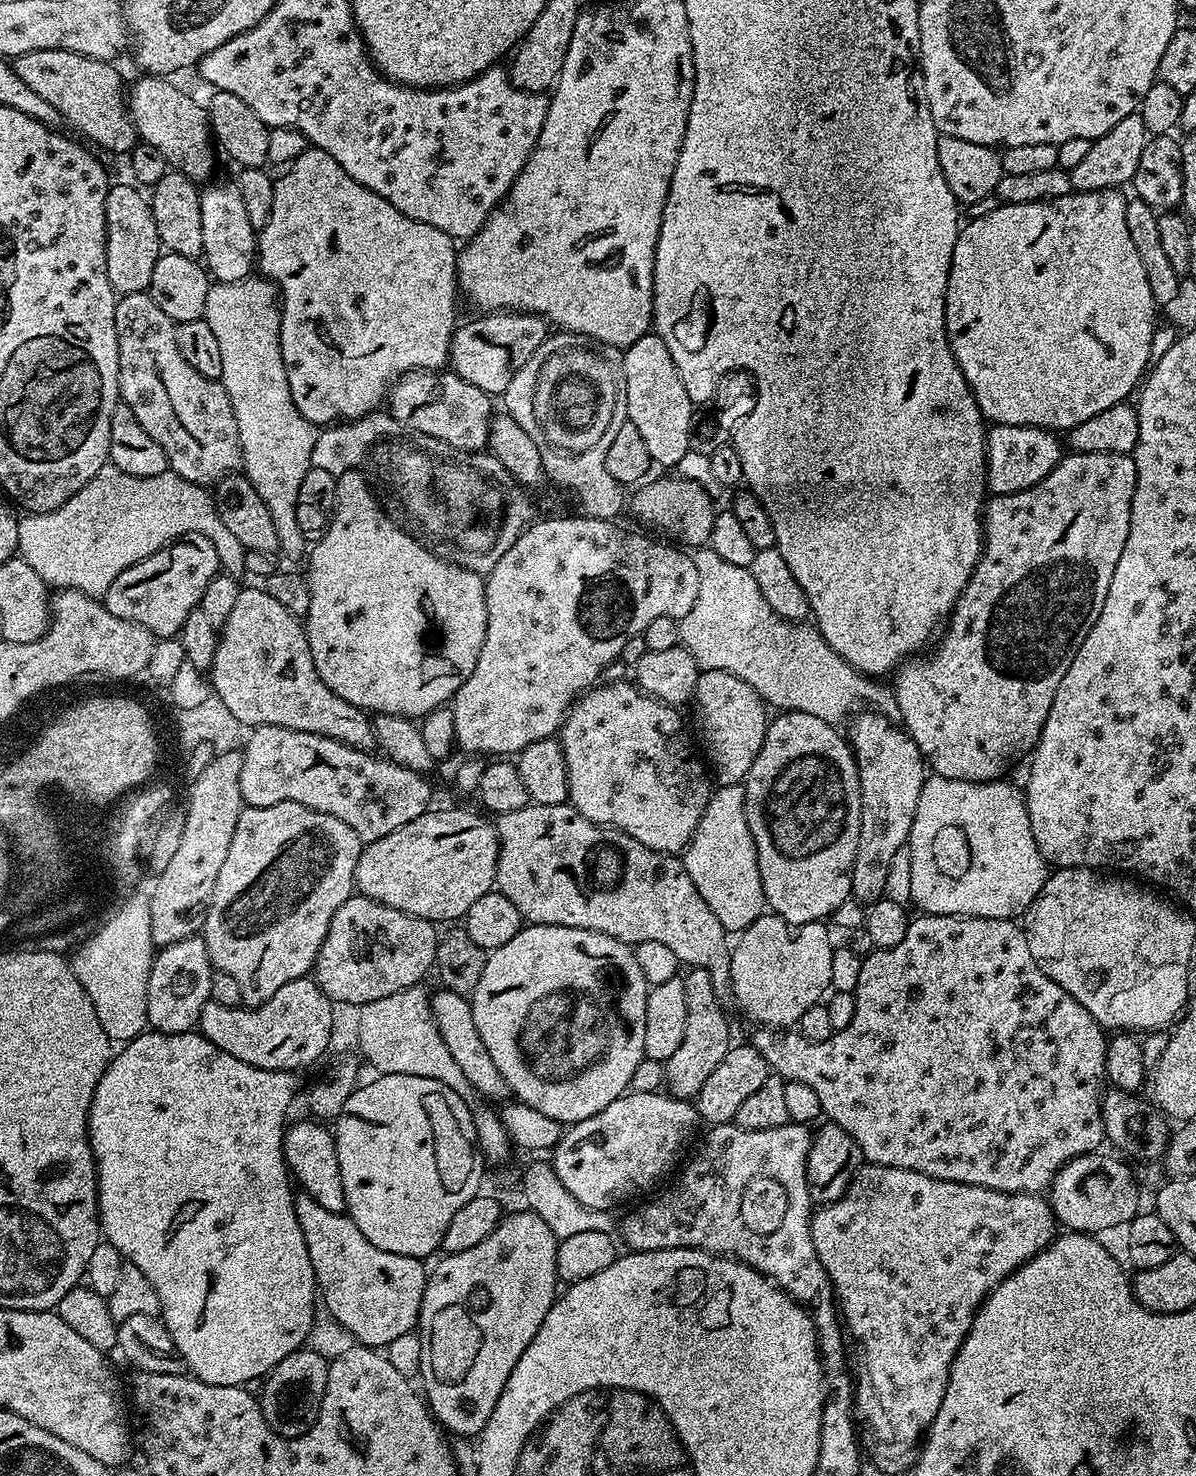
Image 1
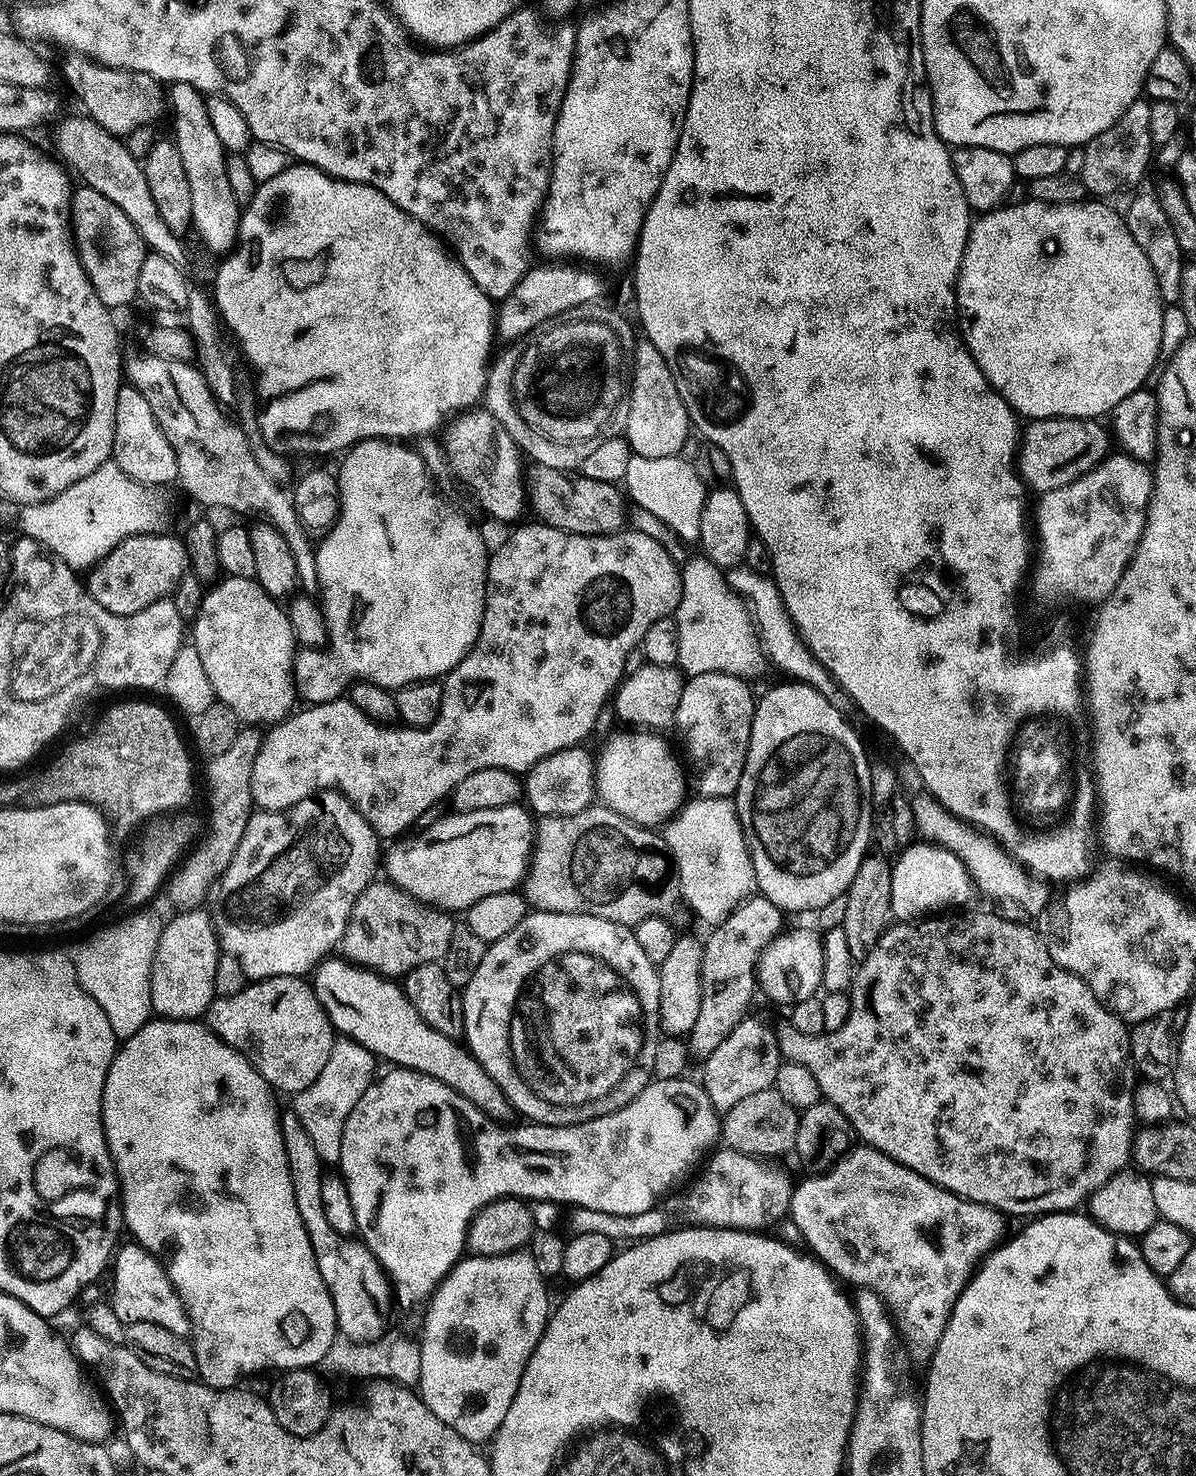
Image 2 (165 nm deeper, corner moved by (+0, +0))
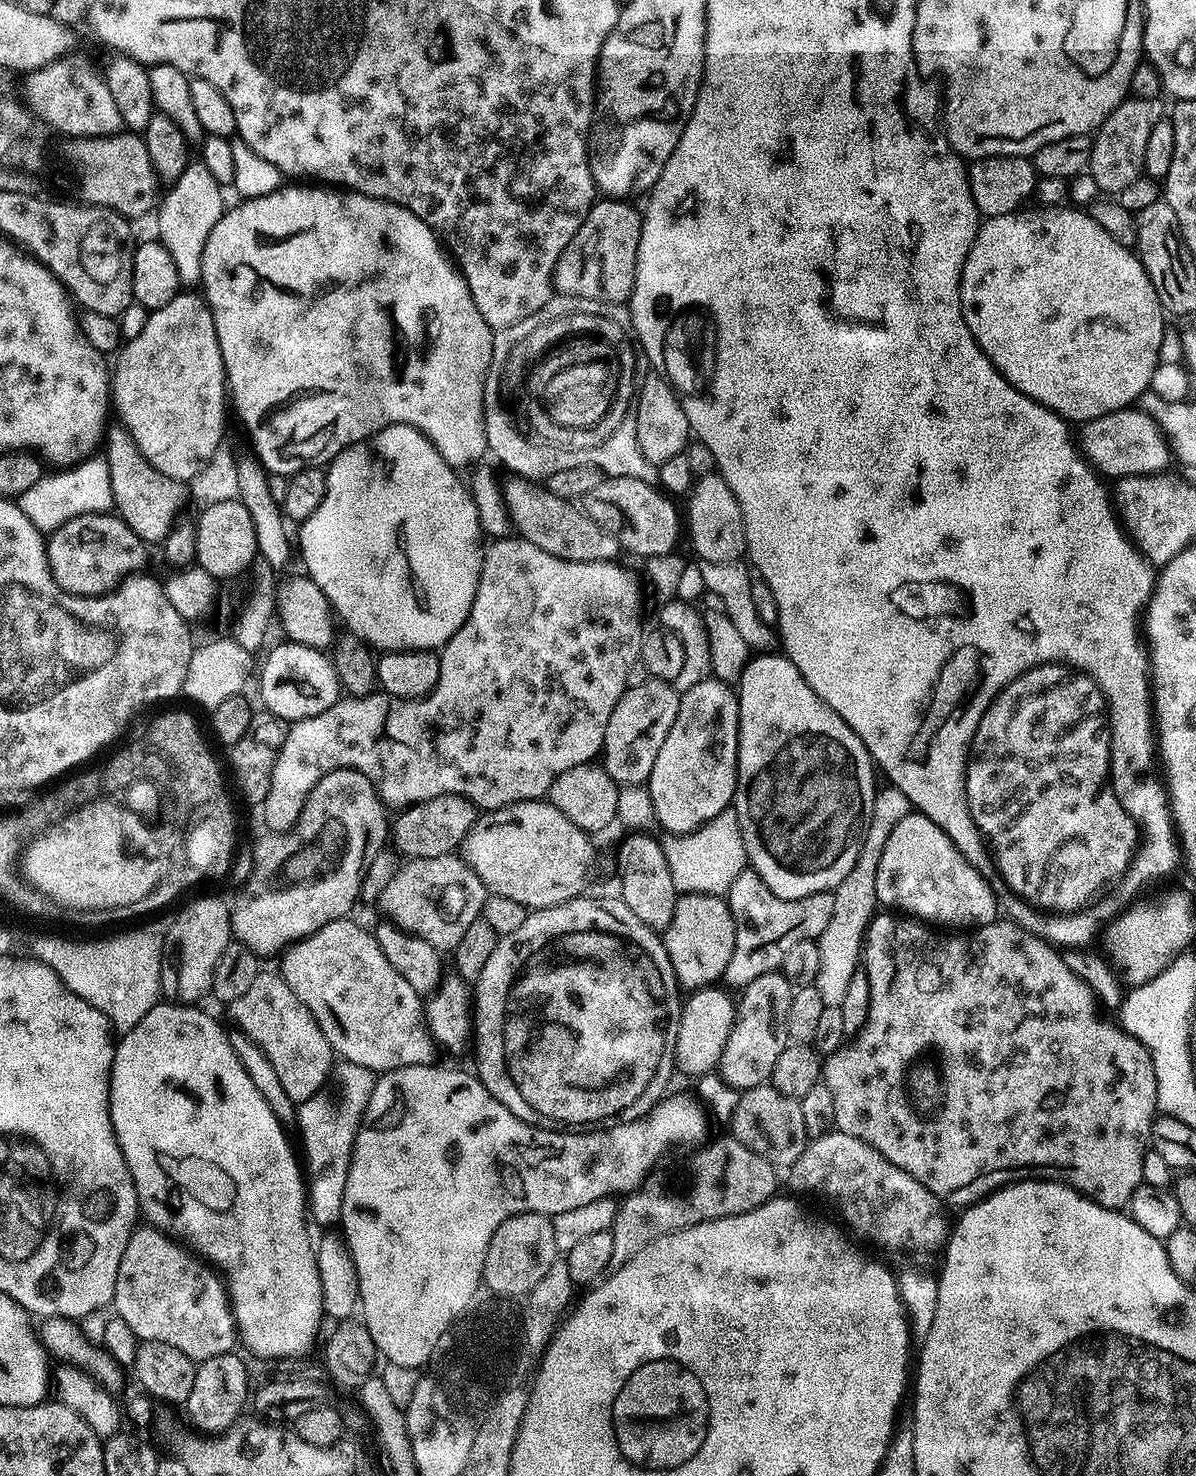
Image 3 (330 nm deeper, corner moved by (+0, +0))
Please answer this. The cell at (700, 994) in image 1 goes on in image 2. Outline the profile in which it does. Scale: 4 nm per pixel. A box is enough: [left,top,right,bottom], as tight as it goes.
[686,894,785,1058]

